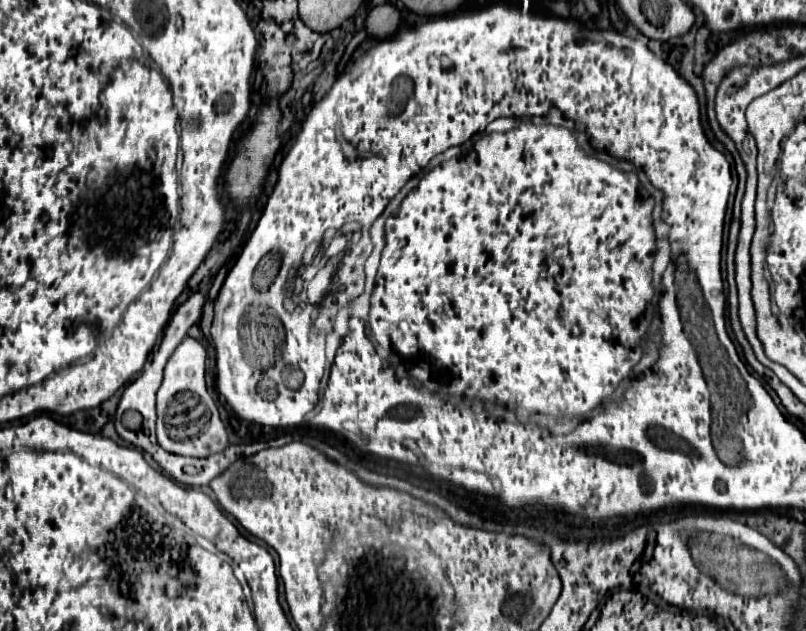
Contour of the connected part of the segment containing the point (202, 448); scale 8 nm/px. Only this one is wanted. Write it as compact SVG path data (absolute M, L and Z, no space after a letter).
M187 337L179 343L179 347L173 351L173 355L167 361L163 383L157 391L157 439L159 445L173 453L173 455L185 455L185 457L207 457L213 453L219 453L227 447L227 431L219 417L219 409L215 401L207 393L205 385L205 349L199 341Z

